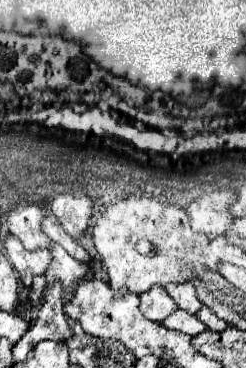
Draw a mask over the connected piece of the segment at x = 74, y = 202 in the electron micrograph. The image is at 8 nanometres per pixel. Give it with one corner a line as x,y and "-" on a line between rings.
60,193
50,203
52,213
58,217
62,227
74,239
82,237
90,217
92,217
92,201
84,193

